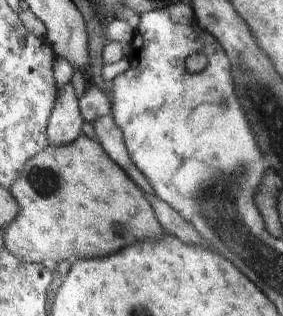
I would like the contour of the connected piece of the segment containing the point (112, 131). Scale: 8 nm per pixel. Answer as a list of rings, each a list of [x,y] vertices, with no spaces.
[[[110,114],[99,118],[92,125],[96,132],[95,140],[103,145],[108,156],[112,156],[112,160],[116,160],[116,164],[120,164],[120,168],[124,168],[124,172],[132,176],[132,180],[136,180],[136,184],[140,184],[140,188],[144,188],[146,194],[154,194],[151,183],[148,184],[148,179],[142,176],[143,172],[136,168],[135,161],[131,159],[126,141],[123,139],[123,129],[115,123]]]

